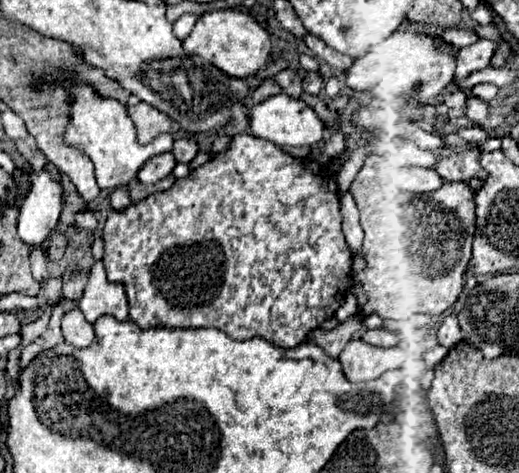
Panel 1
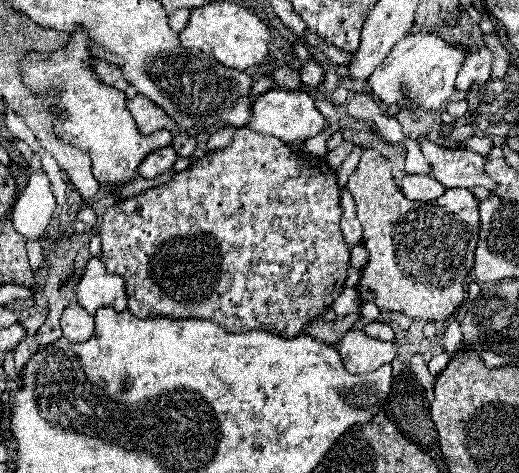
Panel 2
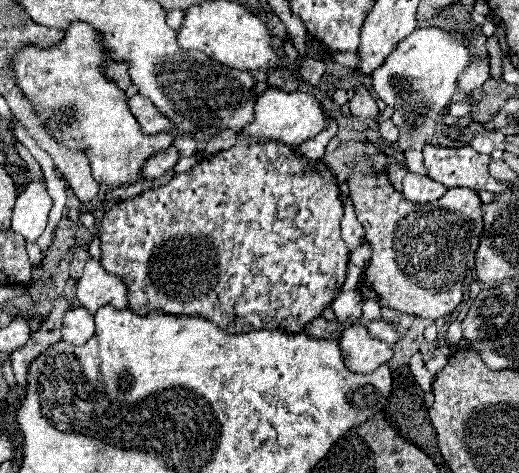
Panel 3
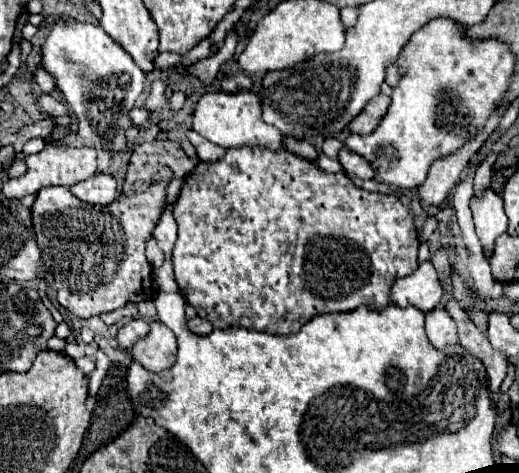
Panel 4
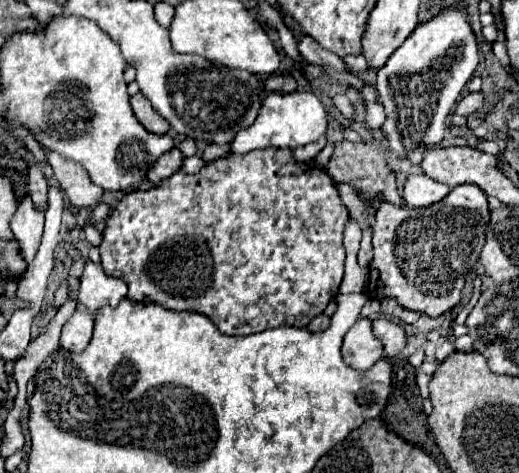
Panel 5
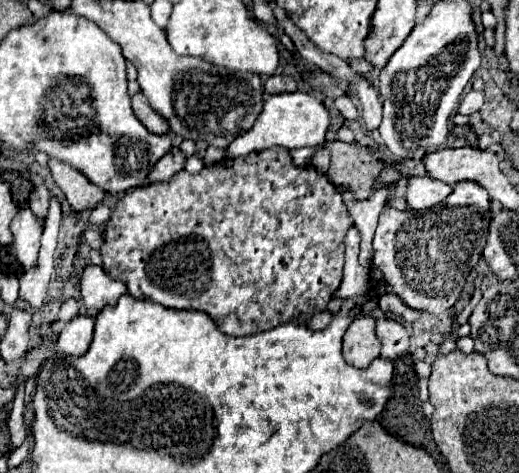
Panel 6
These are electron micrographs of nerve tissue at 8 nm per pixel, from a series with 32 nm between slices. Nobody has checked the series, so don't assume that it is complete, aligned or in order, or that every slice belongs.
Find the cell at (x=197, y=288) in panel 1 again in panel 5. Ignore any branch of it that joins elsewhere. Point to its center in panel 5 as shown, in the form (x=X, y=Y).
(x=256, y=242)

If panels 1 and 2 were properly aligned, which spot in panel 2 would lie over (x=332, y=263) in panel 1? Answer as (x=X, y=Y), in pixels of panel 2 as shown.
(x=331, y=255)

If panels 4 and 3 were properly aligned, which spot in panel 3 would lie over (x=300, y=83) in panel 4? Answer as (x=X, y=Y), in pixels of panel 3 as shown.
(x=218, y=83)

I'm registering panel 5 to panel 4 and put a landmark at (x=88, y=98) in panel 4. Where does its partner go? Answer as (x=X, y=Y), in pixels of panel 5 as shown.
(x=430, y=98)

